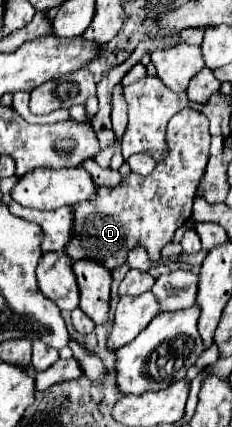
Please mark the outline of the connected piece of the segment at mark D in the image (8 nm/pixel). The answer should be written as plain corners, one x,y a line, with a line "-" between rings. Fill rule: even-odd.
191,108
181,110
167,124
167,156
155,166
149,176
127,174
119,186
97,186
93,200
71,206
73,208
73,234
65,246
65,254
75,260
95,260
109,272
115,272
127,264
129,250
143,246
149,260
155,264
161,258
165,244
173,240
173,234
191,218
191,206
199,180
209,160
209,124
201,112

